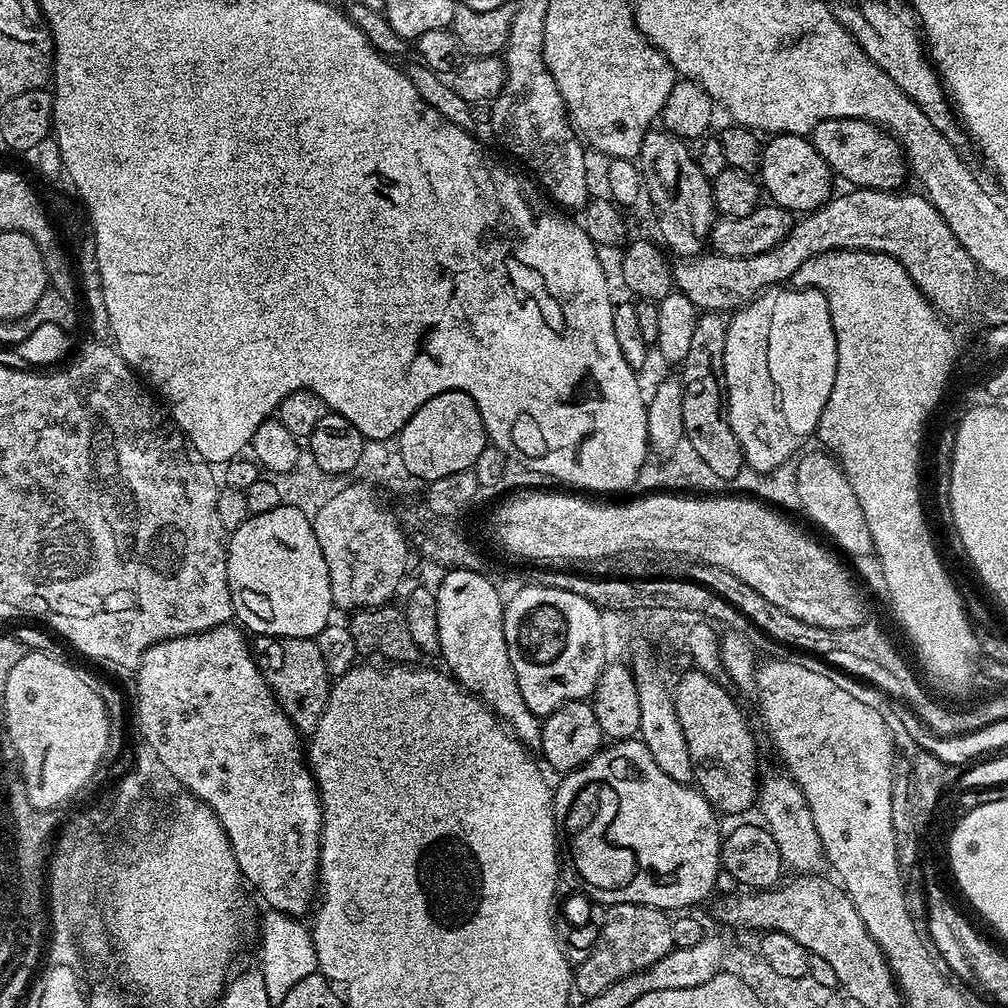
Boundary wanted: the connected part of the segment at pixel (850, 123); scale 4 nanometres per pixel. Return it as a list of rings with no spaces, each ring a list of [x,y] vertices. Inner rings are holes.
[[[834,118],[818,122],[818,126],[814,126],[810,133],[810,139],[833,173],[839,179],[841,176],[842,179],[849,180],[849,185],[891,192],[903,189],[904,179],[909,179],[910,167],[899,140],[871,120]]]

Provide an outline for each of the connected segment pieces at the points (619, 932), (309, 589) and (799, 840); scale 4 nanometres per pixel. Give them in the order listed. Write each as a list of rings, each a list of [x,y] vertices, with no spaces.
[[[614,904],[607,909],[604,921],[599,921],[598,942],[594,950],[574,968],[574,992],[577,997],[585,998],[602,994],[607,987],[618,979],[624,979],[636,972],[643,972],[652,963],[658,962],[666,953],[673,949],[670,938],[672,921],[669,913],[662,908],[651,908],[649,904]]]
[[[287,511],[276,512],[273,516],[249,515],[246,522],[231,529],[227,537],[228,545],[228,585],[232,595],[232,610],[235,619],[249,633],[257,632],[260,638],[288,637],[306,639],[319,637],[319,632],[327,629],[329,609],[332,607],[330,574],[327,570],[315,572],[311,564],[323,565],[324,556],[318,547],[318,538],[312,536],[311,523],[292,524]]]
[[[788,774],[782,776],[763,777],[762,783],[758,788],[758,809],[764,815],[763,823],[766,825],[768,832],[773,836],[774,842],[777,843],[778,850],[781,852],[783,863],[793,868],[796,874],[812,874],[817,871],[816,868],[821,863],[825,863],[826,855],[824,852],[824,843],[820,841],[820,835],[814,822],[814,814],[808,805],[806,794],[801,790],[796,781]]]

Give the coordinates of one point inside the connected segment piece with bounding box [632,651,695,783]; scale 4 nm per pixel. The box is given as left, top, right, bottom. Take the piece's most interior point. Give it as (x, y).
(660, 729)

